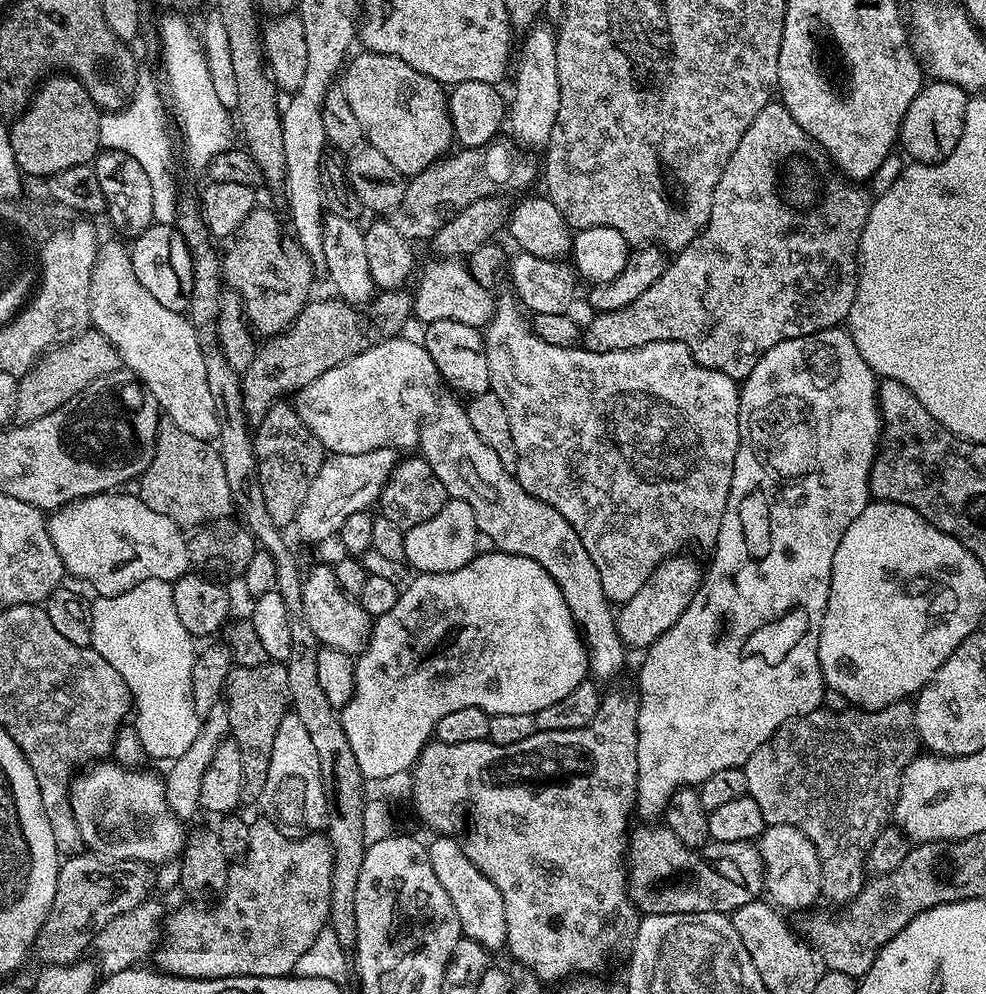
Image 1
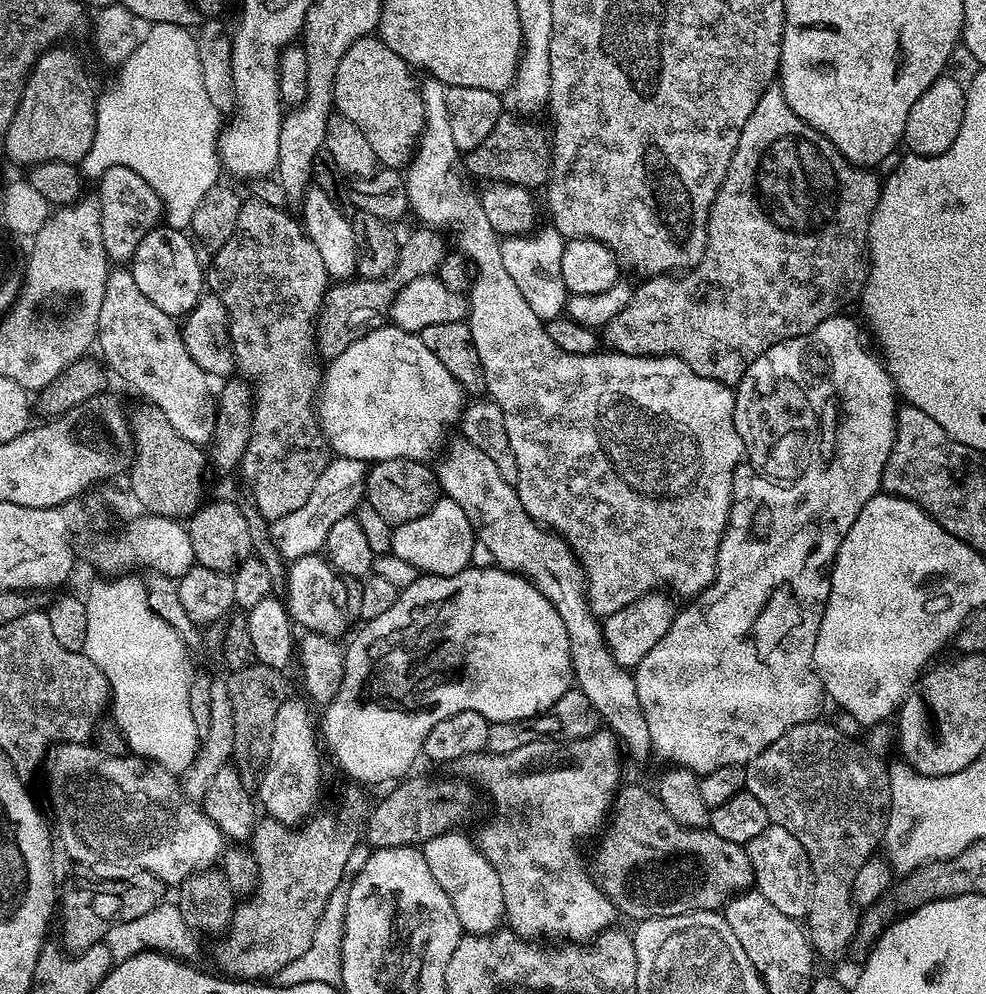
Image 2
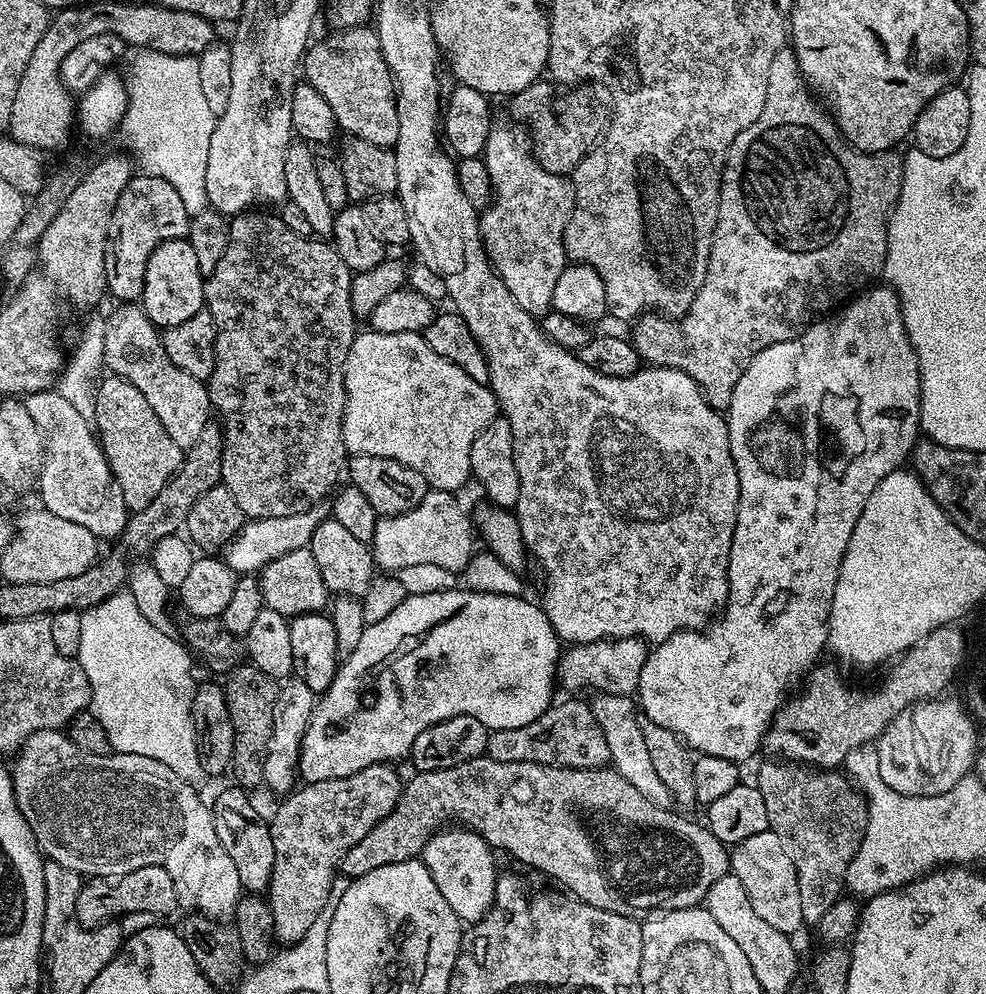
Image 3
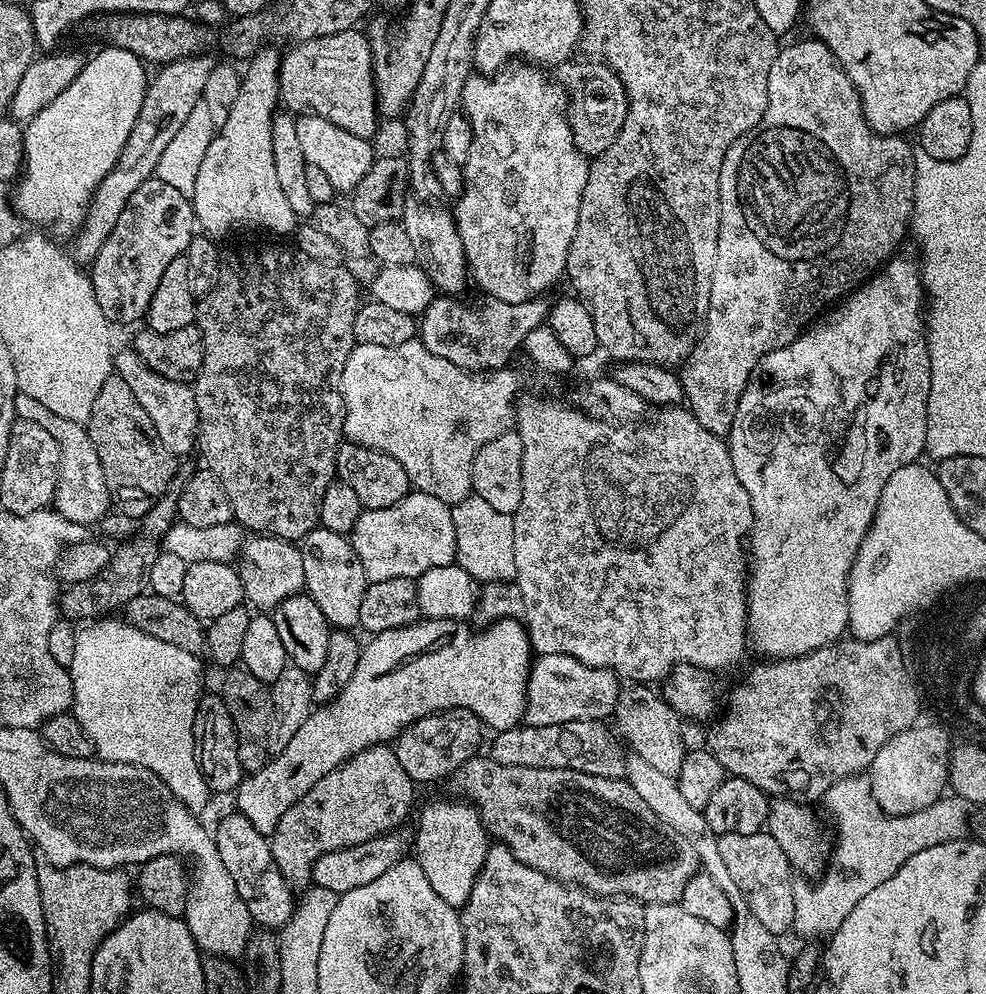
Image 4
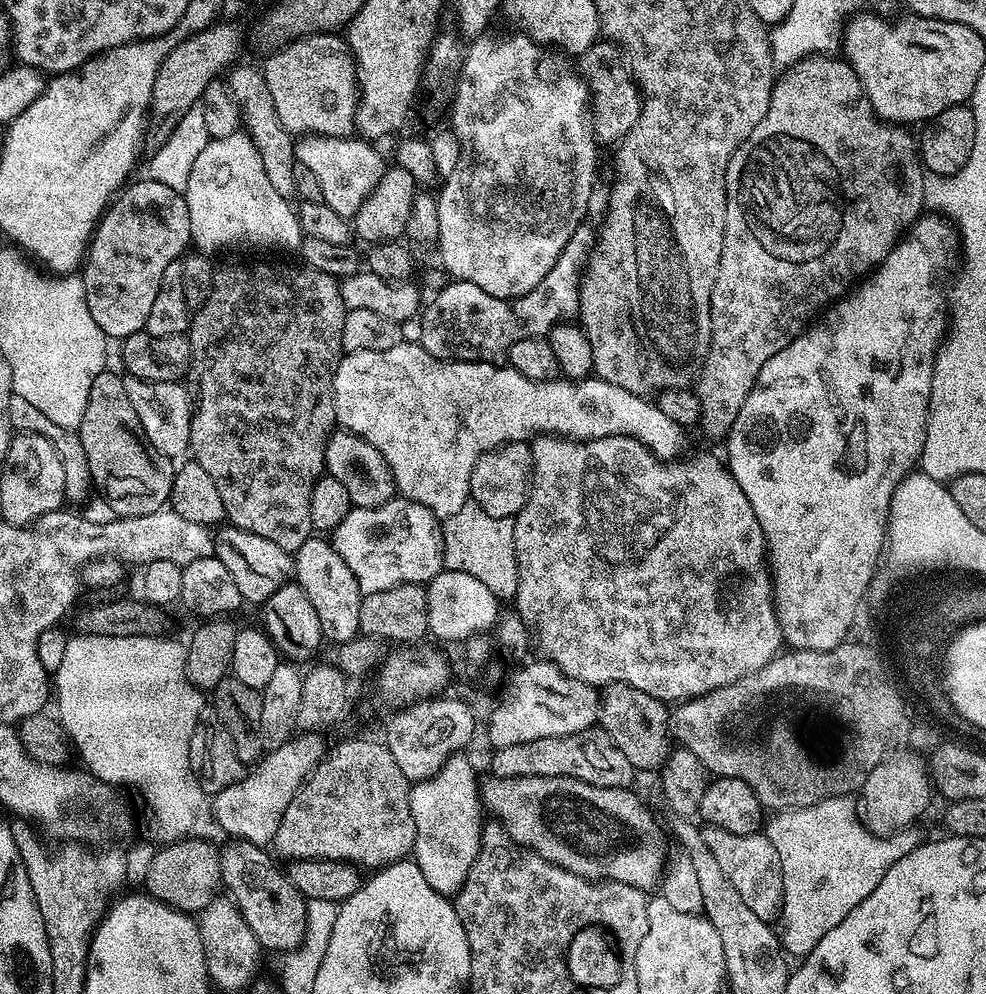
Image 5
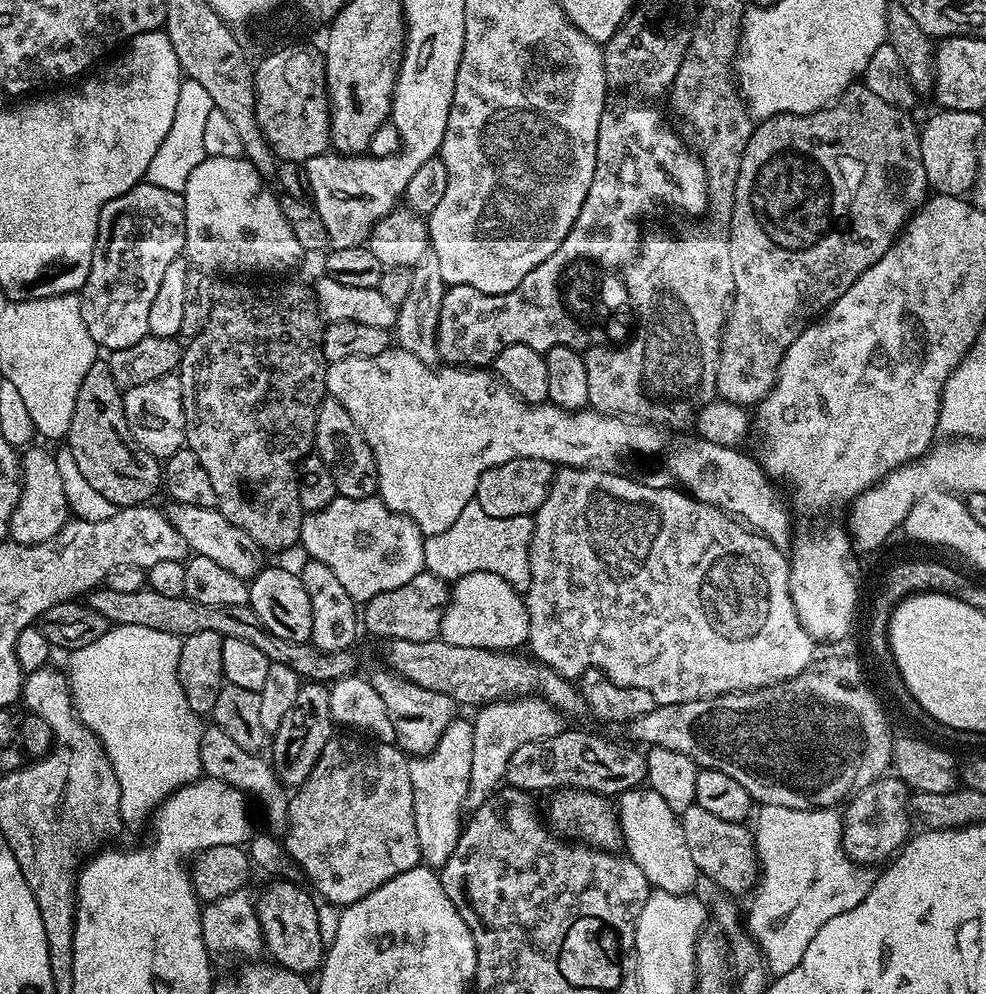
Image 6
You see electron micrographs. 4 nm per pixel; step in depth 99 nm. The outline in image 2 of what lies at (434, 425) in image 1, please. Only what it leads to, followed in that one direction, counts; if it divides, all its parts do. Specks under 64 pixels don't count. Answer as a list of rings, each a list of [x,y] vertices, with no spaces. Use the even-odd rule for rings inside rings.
[[[453,443],[448,458],[438,467],[438,479],[443,495],[449,500],[458,502],[462,510],[466,510],[466,518],[470,518],[470,526],[476,533],[477,541],[487,545],[494,554],[494,565],[503,568],[505,572],[514,572],[518,576],[530,581],[545,598],[552,603],[554,610],[558,610],[558,618],[566,625],[566,634],[570,638],[570,658],[572,659],[572,675],[575,687],[580,689],[594,706],[601,721],[606,725],[607,731],[616,737],[622,745],[623,751],[628,752],[636,760],[644,760],[648,755],[653,755],[654,749],[650,738],[650,726],[646,726],[646,718],[642,706],[638,702],[636,678],[631,671],[619,668],[614,662],[608,647],[604,642],[604,629],[601,621],[592,613],[588,602],[588,594],[584,583],[584,572],[576,561],[576,556],[568,548],[568,544],[559,536],[546,531],[541,525],[536,524],[526,514],[522,502],[518,498],[515,487],[502,474],[498,474],[498,466],[482,454],[470,443]]]

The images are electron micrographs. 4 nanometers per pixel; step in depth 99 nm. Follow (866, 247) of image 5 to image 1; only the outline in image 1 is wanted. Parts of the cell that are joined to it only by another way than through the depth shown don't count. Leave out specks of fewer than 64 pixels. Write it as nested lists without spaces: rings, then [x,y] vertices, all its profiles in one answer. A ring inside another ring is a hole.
[[[769,102],[760,111],[758,118],[754,118],[754,122],[750,122],[750,126],[746,126],[746,134],[742,134],[742,142],[738,142],[738,150],[734,150],[734,154],[730,154],[730,162],[726,162],[726,170],[722,174],[722,178],[718,178],[718,186],[714,190],[714,198],[712,199],[710,218],[706,222],[704,231],[692,241],[689,248],[675,253],[673,260],[676,261],[673,264],[671,261],[658,278],[658,282],[654,282],[654,286],[650,286],[650,290],[644,291],[640,297],[634,298],[634,302],[630,302],[630,306],[622,306],[622,310],[595,313],[591,317],[593,320],[588,325],[586,323],[583,325],[583,347],[590,352],[617,352],[618,350],[646,346],[650,342],[673,340],[686,345],[693,358],[702,366],[718,370],[729,376],[731,380],[743,382],[750,374],[750,370],[754,370],[758,358],[762,358],[762,354],[766,354],[766,350],[778,346],[778,342],[790,338],[802,338],[827,328],[843,325],[848,319],[848,311],[852,309],[852,303],[856,297],[860,239],[862,238],[862,230],[866,226],[870,207],[869,193],[867,191],[864,193],[860,188],[863,187],[859,183],[841,176],[839,172],[834,170],[832,161],[829,160],[820,143],[814,138],[810,138],[810,134],[806,134],[806,130],[802,130],[802,126],[798,126],[798,122],[794,122],[794,118],[790,118],[790,110],[786,110],[784,104]]]

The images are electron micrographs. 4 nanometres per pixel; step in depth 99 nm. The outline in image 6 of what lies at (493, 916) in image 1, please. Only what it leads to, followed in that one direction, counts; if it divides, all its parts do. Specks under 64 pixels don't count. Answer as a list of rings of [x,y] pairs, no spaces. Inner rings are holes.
[[[451,720],[438,738],[438,746],[408,765],[410,786],[414,790],[414,826],[418,826],[420,859],[427,867],[439,870],[454,854],[462,831],[460,807],[465,807],[470,786],[470,761],[474,755],[472,720]]]

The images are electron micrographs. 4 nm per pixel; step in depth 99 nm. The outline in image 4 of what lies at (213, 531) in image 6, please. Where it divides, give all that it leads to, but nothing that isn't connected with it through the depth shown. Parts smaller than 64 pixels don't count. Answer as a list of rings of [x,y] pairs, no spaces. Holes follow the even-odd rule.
[[[263,534],[249,535],[240,550],[238,571],[244,587],[245,601],[256,610],[274,609],[282,602],[286,602],[286,598],[304,592],[302,554],[291,540],[279,540],[277,536]]]

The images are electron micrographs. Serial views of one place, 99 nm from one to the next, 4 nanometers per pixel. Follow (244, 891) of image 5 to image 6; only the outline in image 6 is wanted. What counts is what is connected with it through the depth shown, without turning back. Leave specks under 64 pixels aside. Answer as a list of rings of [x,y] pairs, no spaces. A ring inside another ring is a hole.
[[[283,878],[273,879],[255,901],[260,929],[264,935],[267,955],[279,967],[301,974],[315,973],[324,963],[326,945],[318,926],[318,904],[307,887],[299,888],[299,883]]]

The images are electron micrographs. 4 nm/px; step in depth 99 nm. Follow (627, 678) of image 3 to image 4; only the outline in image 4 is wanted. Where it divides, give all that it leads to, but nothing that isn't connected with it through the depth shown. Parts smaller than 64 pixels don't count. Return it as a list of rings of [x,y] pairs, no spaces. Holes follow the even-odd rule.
[[[570,654],[537,655],[528,675],[528,701],[524,707],[523,723],[532,727],[579,720],[607,721],[616,711],[621,687],[616,673],[608,668],[588,668],[586,662],[570,658]]]

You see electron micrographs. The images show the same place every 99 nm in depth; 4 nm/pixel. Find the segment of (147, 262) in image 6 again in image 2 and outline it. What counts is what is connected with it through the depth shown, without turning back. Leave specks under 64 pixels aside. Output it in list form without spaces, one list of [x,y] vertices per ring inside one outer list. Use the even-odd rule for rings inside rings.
[[[126,166],[107,168],[100,175],[98,187],[102,214],[102,242],[106,246],[106,254],[113,265],[127,265],[138,250],[142,238],[146,238],[149,230],[161,223],[166,212],[164,203],[161,202],[160,195],[152,189],[150,182],[142,178],[142,174],[134,174],[134,170]]]

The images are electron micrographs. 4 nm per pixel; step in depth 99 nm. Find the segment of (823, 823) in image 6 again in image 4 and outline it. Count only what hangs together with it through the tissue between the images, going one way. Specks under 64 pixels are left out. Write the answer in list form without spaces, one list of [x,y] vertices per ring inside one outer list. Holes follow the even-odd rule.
[[[864,774],[836,780],[828,791],[827,804],[828,812],[836,823],[834,862],[827,865],[824,880],[812,882],[817,884],[804,878],[795,881],[792,923],[795,935],[829,937],[838,930],[838,926],[842,926],[842,922],[846,922],[850,910],[854,910],[866,894],[882,886],[886,878],[894,878],[902,864],[908,858],[914,858],[918,850],[965,839],[970,832],[970,808],[959,796],[952,794],[935,800],[926,806],[926,810],[918,810],[914,814],[887,816],[874,798],[871,779]]]

